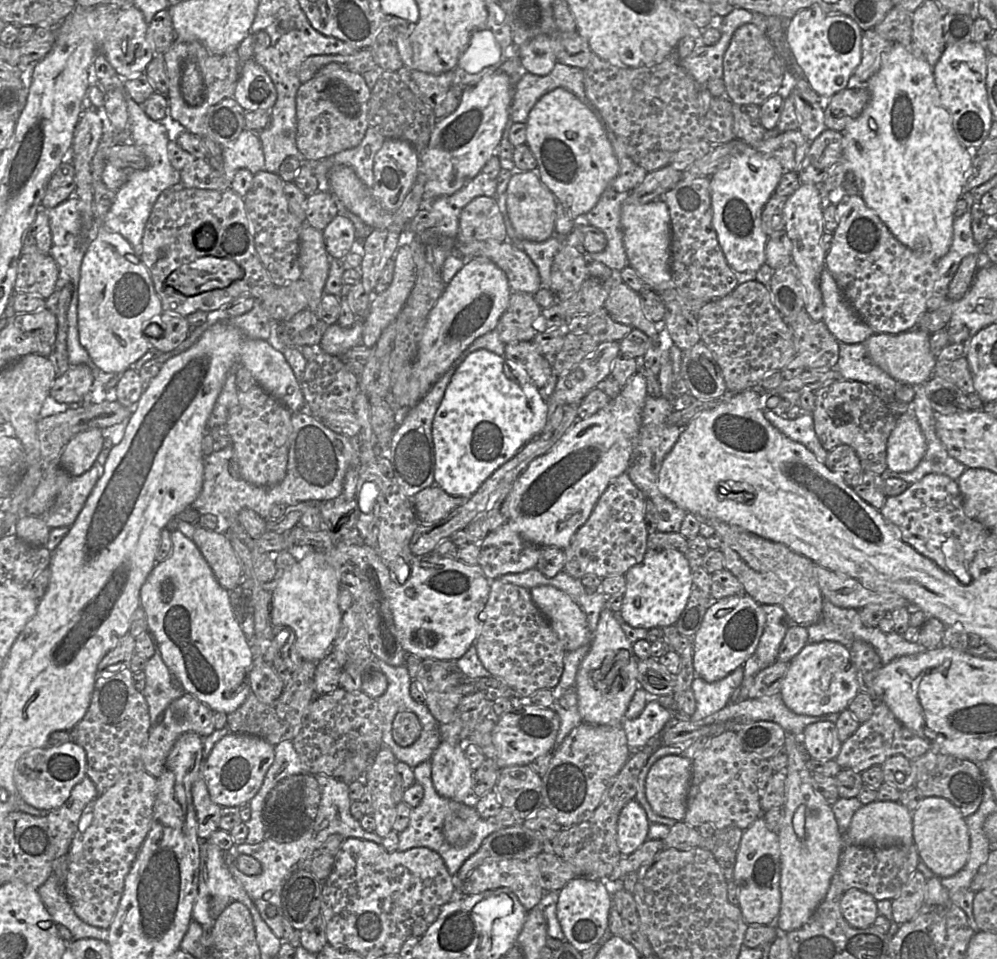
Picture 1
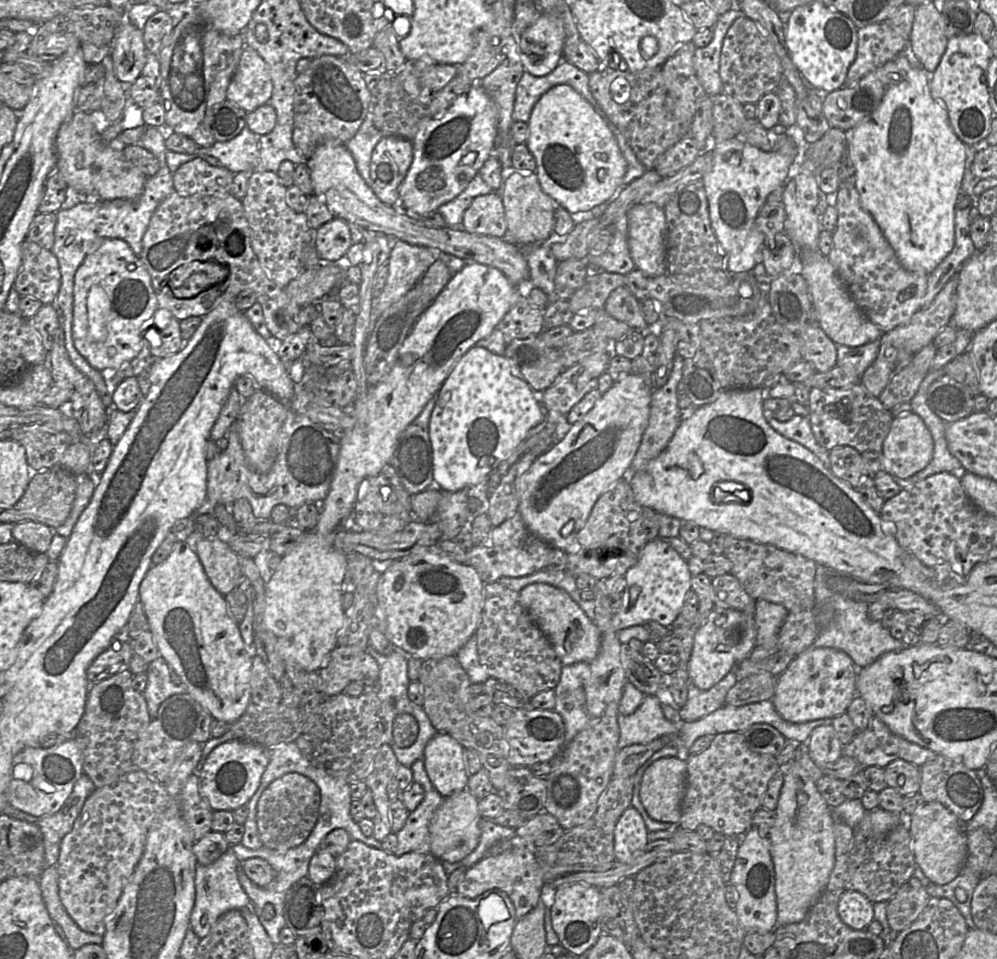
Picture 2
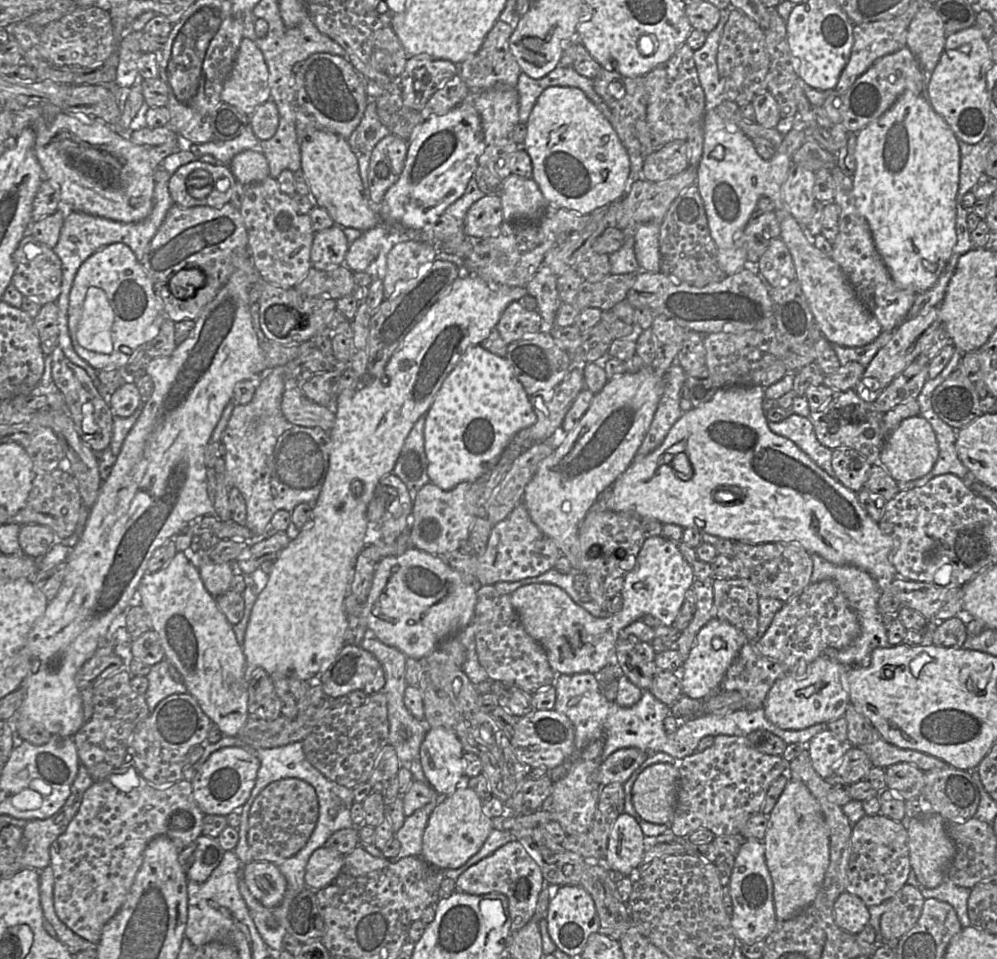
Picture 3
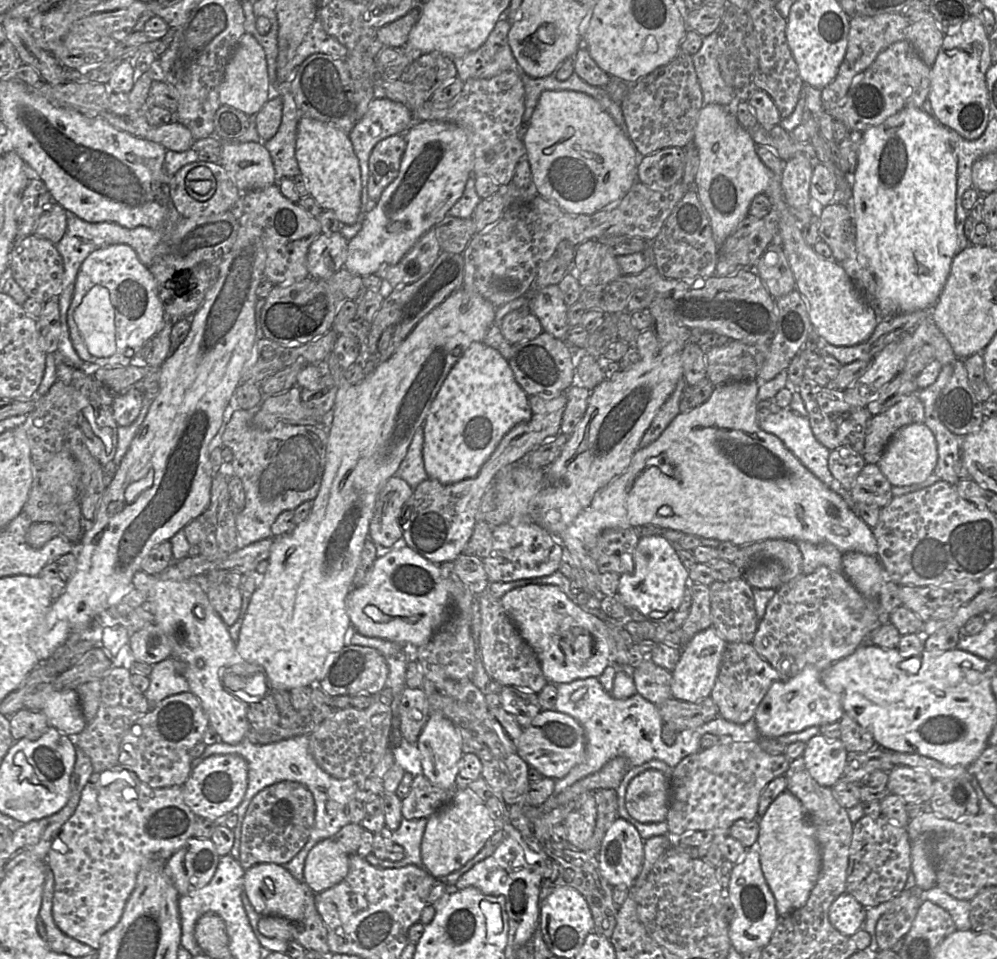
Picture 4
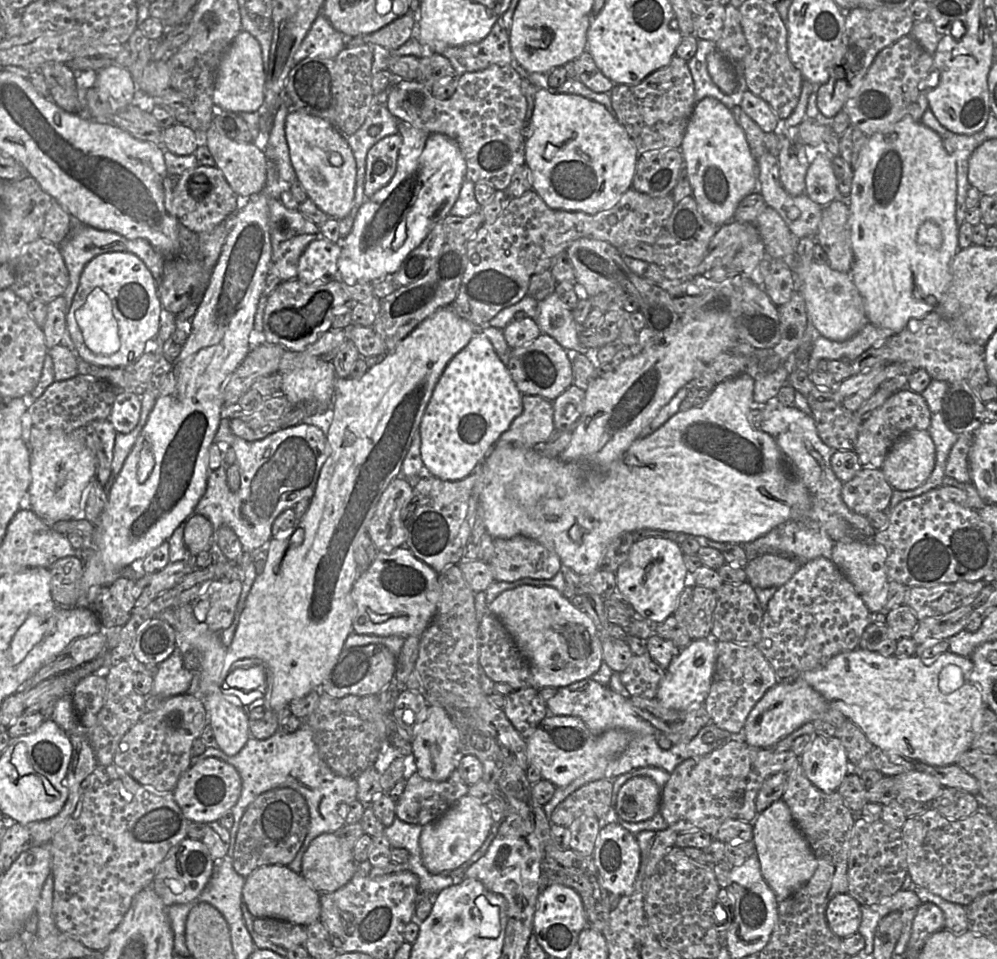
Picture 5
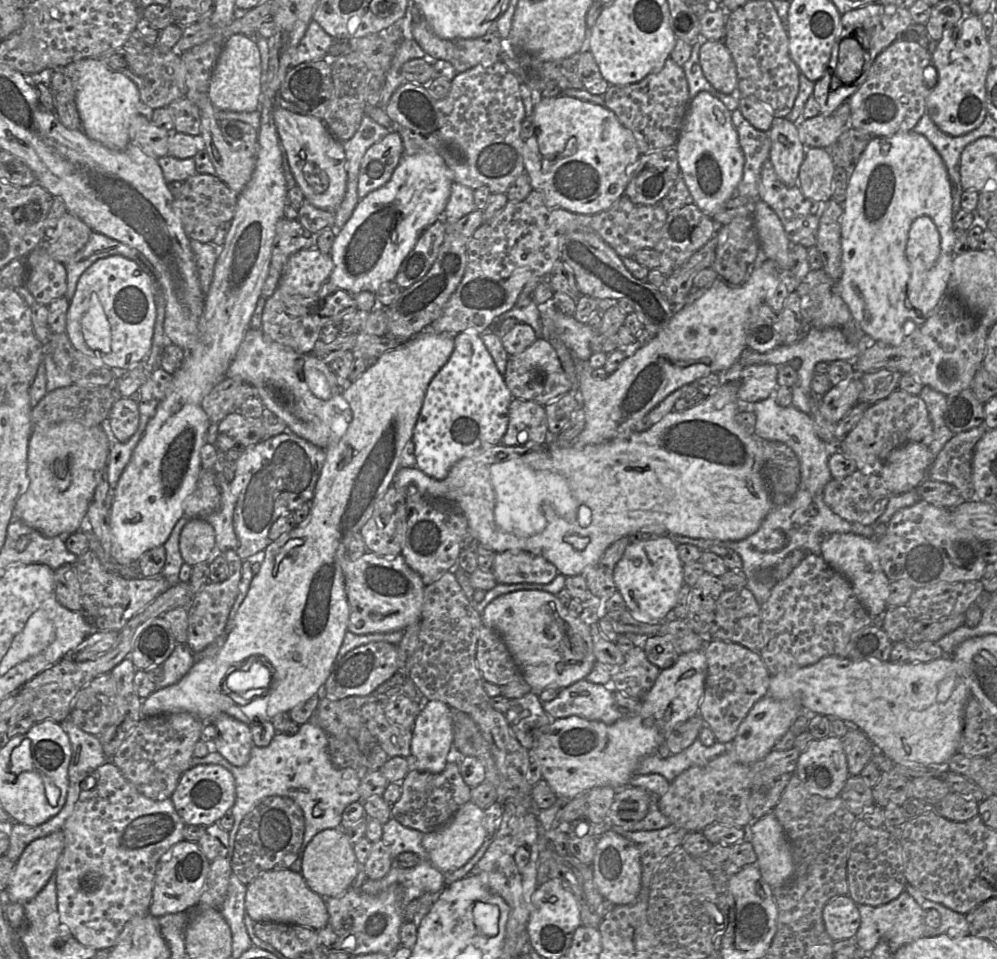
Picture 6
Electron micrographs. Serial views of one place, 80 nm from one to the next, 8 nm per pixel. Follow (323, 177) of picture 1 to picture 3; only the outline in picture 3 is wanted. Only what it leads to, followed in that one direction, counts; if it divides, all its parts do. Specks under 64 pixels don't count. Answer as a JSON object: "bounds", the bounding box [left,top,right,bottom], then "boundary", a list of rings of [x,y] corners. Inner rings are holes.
{"bounds":[347,99,390,199],"boundary":[[[369,99],[363,117],[347,139],[349,146],[358,160],[359,174],[366,197],[369,199],[368,170],[372,151],[377,143],[390,134],[377,114],[375,99]]]}

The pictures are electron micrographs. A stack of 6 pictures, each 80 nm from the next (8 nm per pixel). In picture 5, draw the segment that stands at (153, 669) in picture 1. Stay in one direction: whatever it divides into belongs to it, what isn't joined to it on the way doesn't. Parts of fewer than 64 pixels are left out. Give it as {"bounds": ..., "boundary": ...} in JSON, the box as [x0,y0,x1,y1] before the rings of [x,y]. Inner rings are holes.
{"bounds":[149,647,194,699],"boundary":[[[177,647],[173,653],[158,665],[158,672],[153,677],[153,686],[149,696],[167,699],[187,693],[194,673],[184,667],[183,654]]]}

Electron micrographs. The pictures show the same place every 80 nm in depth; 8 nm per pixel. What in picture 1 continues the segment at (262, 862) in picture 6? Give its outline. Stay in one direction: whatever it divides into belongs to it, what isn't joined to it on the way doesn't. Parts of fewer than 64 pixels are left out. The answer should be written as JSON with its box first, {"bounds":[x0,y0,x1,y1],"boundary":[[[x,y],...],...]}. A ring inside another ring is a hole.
{"bounds":[262,774,321,842],"boundary":[[[295,774],[280,780],[269,792],[262,810],[265,837],[277,842],[292,842],[314,822],[321,801],[321,788],[314,775]]]}

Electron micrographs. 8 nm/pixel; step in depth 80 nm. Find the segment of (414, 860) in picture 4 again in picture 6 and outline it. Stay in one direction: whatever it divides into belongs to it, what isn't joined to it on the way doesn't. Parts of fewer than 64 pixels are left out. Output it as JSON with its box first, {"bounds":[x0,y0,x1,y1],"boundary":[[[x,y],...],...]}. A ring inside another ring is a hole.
{"bounds":[382,817,428,860],"boundary":[[[392,817],[382,825],[382,842],[388,848],[394,860],[402,852],[412,852],[428,860],[428,854],[422,845],[423,833],[400,824]]]}

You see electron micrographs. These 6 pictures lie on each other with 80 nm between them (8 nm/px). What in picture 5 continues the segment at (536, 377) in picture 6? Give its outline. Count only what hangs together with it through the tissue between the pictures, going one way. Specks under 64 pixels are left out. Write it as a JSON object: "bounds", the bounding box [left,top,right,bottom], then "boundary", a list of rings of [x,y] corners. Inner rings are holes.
{"bounds":[507,333,574,402],"boundary":[[[541,333],[535,340],[524,346],[512,349],[507,367],[523,395],[541,396],[552,402],[574,381],[569,352],[545,333]]]}

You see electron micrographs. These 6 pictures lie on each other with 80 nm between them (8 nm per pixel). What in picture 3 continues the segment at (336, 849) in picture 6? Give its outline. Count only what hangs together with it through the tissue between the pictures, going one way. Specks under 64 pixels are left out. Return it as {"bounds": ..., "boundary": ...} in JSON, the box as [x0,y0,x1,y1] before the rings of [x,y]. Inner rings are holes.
{"bounds":[305,848,344,891],"boundary":[[[332,848],[316,849],[306,865],[305,886],[318,891],[329,885],[338,876],[343,862],[344,856]]]}

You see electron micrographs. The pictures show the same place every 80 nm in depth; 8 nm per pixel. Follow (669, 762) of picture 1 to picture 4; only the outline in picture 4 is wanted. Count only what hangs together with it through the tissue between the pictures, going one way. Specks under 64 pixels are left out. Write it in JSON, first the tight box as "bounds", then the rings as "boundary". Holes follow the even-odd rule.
{"bounds":[625,769,670,823],"boundary":[[[648,769],[628,784],[625,807],[641,823],[666,821],[669,809],[670,780],[659,770]]]}

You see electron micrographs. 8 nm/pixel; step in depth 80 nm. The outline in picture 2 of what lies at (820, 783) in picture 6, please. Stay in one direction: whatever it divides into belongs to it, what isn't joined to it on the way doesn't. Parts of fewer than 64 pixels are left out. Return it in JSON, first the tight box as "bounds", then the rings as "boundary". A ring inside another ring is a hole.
{"bounds":[803,725,844,768],"boundary":[[[832,725],[816,727],[803,743],[809,747],[810,756],[819,768],[837,761],[843,755],[844,746]]]}

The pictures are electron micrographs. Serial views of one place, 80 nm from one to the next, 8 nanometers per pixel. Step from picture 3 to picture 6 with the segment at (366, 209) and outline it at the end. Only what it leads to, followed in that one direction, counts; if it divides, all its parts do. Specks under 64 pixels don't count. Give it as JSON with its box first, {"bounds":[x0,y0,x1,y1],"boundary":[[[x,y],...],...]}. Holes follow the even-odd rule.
{"bounds":[274,105,347,211],"boundary":[[[276,105],[274,121],[280,137],[282,152],[285,152],[295,178],[306,200],[314,206],[336,211],[342,203],[347,187],[345,151],[343,142],[337,140],[322,119],[302,115]]]}

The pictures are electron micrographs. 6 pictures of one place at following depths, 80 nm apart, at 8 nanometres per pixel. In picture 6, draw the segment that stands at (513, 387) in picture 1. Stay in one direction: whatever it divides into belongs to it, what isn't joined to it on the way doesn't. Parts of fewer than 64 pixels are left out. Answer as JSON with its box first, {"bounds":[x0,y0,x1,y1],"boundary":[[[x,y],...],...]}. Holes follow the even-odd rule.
{"bounds":[412,328,514,480],"boundary":[[[468,328],[454,335],[454,343],[450,358],[427,387],[412,437],[416,466],[438,480],[445,479],[452,466],[464,457],[502,443],[514,398],[481,334]]]}

